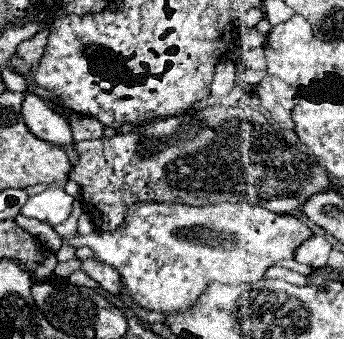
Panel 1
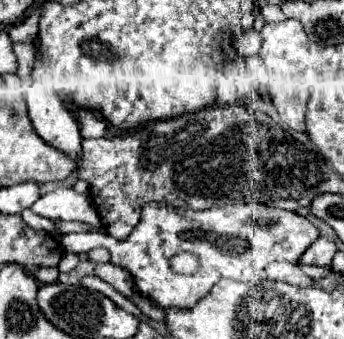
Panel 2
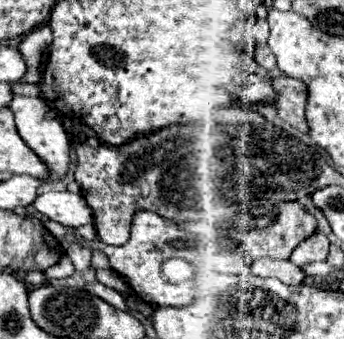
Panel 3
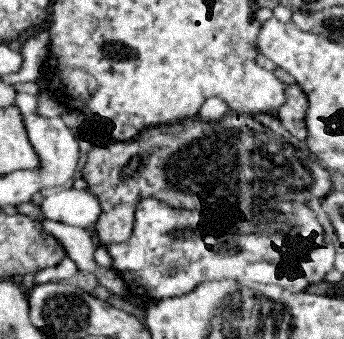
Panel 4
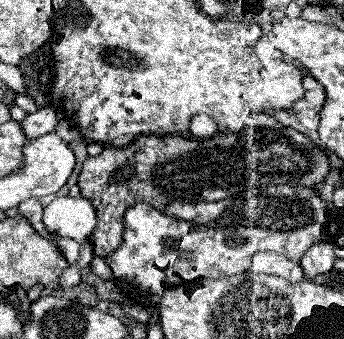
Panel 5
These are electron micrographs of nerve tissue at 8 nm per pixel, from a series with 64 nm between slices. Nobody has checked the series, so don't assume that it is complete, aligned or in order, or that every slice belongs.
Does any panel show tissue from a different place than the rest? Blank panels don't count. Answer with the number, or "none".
none

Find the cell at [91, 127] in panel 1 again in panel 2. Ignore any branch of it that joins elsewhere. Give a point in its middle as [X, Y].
[92, 125]

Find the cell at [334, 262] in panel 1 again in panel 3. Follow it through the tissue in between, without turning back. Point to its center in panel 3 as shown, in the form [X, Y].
[337, 258]

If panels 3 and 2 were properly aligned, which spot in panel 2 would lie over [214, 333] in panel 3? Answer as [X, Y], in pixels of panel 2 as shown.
[227, 338]

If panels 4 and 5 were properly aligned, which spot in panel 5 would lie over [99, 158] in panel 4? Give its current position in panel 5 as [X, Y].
[91, 165]

